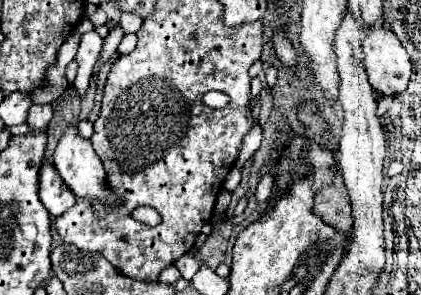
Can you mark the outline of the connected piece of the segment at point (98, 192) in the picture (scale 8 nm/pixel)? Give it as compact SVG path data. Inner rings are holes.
M67 124L67 128L65 128L57 148L55 148L53 160L55 160L57 172L61 174L61 178L65 180L65 184L71 188L71 192L77 198L97 198L97 200L105 200L109 204L117 202L117 198L111 196L107 186L105 186L105 170L103 170L99 156L95 154L95 150L91 146L91 140L83 138L75 124Z

